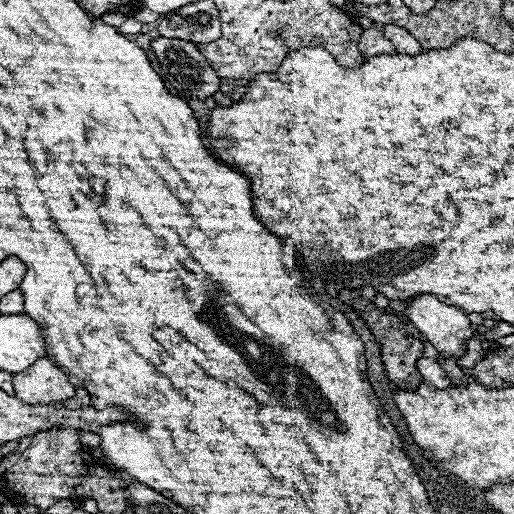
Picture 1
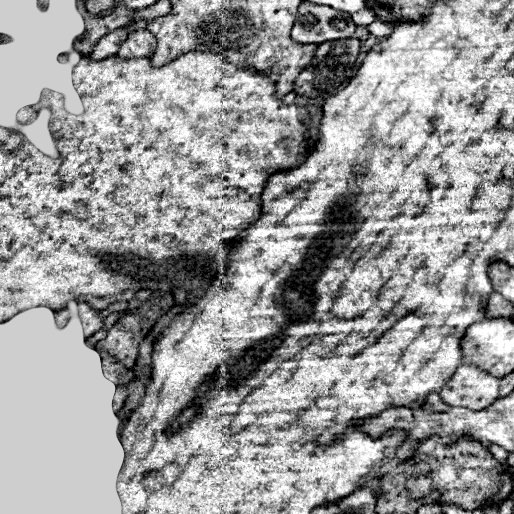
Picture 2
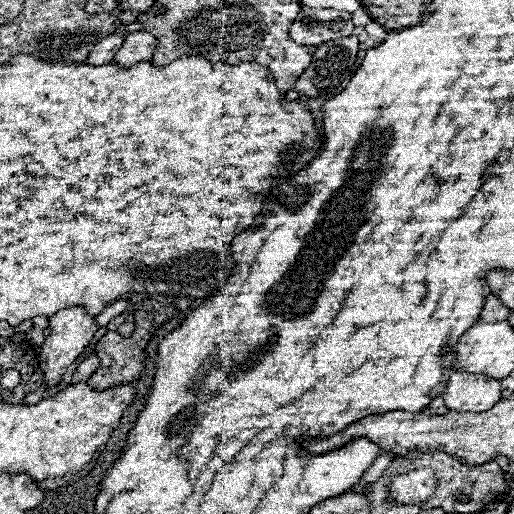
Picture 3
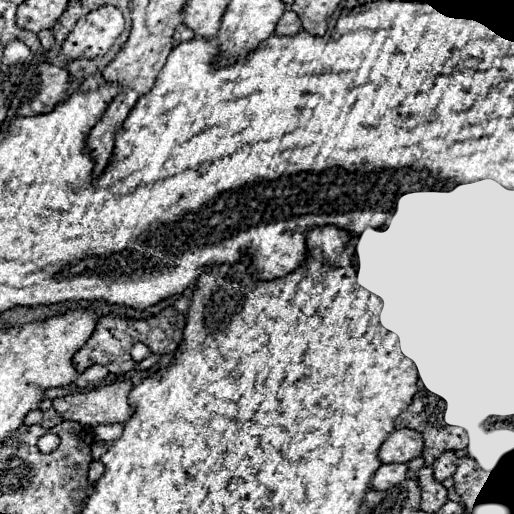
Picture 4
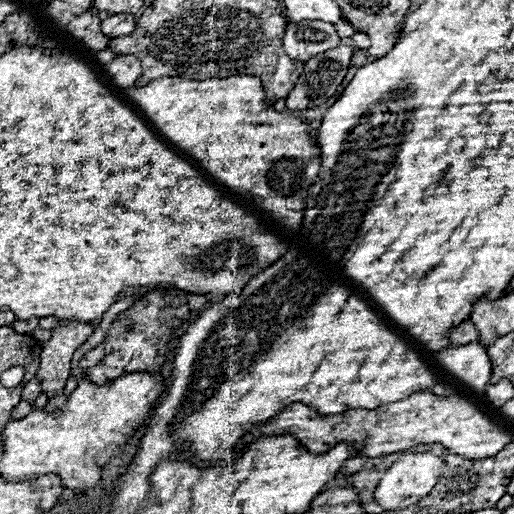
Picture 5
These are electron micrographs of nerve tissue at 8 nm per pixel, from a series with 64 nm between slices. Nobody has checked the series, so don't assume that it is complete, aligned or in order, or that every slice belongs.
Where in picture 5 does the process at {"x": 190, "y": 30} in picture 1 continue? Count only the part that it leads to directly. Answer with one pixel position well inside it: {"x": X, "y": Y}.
{"x": 304, "y": 39}

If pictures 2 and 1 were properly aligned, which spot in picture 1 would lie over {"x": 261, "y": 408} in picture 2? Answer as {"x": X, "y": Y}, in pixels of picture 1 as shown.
{"x": 252, "y": 408}

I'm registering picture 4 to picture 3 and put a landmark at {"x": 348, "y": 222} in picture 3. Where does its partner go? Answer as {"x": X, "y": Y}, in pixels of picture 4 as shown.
{"x": 322, "y": 186}

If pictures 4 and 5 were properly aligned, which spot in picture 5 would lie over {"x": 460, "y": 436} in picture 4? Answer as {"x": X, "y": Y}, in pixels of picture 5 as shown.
{"x": 156, "y": 15}

